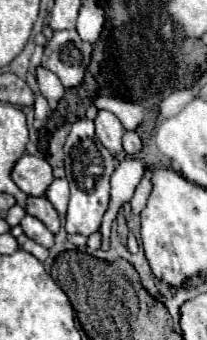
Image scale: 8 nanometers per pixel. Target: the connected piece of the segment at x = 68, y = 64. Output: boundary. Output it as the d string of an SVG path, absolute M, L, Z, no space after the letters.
M76 29L54 31L42 57L42 65L56 73L64 87L76 87L84 79L92 45L82 41Z

